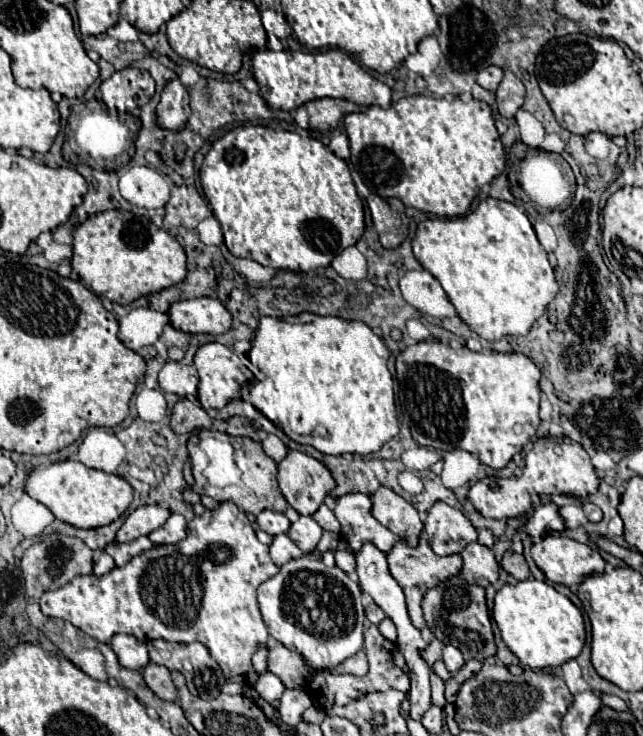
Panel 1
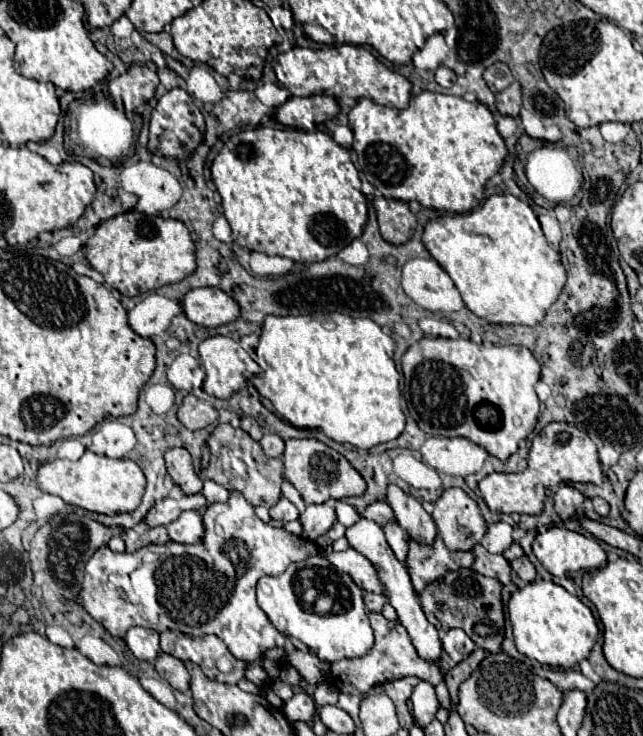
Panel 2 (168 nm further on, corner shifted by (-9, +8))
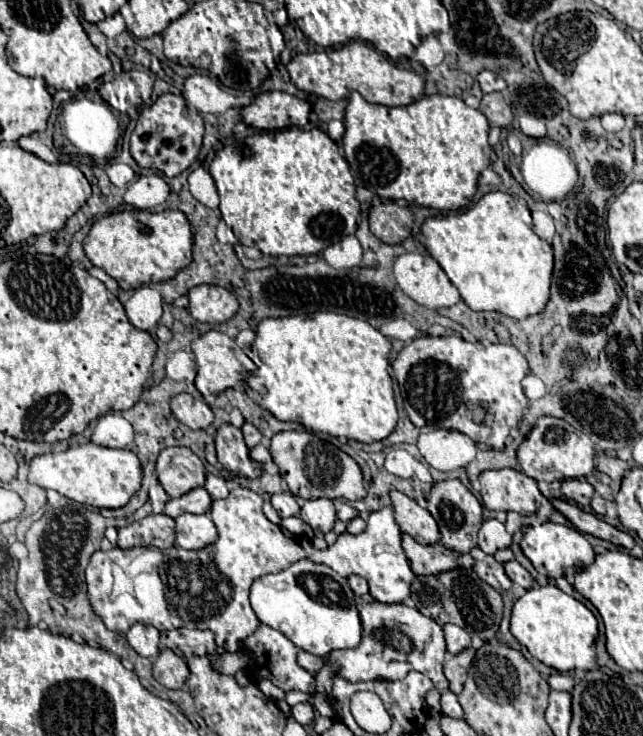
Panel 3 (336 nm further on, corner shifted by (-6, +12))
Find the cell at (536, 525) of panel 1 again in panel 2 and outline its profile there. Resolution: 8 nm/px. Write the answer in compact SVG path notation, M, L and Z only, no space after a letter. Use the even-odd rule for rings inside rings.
M561 484L559 490L557 490L557 494L555 494L557 514L563 520L581 514L583 512L583 500L585 500L585 496L577 488L573 488L569 484Z

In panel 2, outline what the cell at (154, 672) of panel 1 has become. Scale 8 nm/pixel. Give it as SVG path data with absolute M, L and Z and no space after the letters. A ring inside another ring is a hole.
M161 652L155 660L155 670L159 672L159 676L163 680L167 680L175 690L183 692L183 694L189 694L189 672L187 668L183 666L181 660L173 658L171 654L165 654Z

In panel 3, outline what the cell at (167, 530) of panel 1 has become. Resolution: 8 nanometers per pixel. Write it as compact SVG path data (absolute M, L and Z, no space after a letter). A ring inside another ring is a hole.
M182 514L176 518L176 546L198 550L218 538L208 514Z

